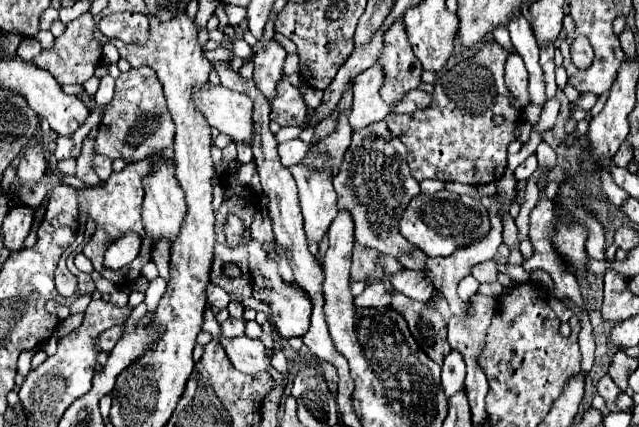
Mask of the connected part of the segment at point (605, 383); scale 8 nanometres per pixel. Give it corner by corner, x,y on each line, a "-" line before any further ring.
605,374
605,376
599,380
599,384
597,384
597,392
605,398
607,404
611,404
611,402
615,402
615,398
617,398
617,394
619,394
621,390
619,390
617,384
611,380
611,376

